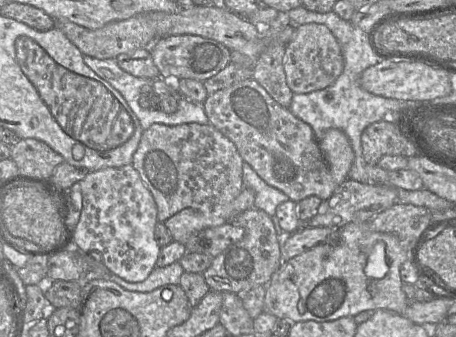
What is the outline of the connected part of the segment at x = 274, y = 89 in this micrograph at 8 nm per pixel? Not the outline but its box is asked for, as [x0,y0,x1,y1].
[252,43,294,108]

